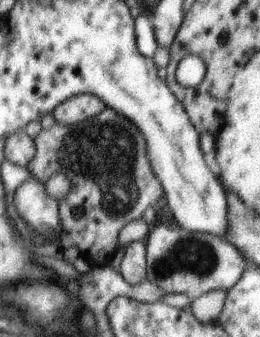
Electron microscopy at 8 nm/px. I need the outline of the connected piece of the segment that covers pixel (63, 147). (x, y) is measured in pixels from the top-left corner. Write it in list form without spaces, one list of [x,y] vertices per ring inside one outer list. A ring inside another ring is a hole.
[[[106,107],[102,114],[77,125],[56,123],[35,138],[35,158],[27,169],[36,179],[46,182],[53,174],[64,174],[70,180],[70,192],[58,200],[62,220],[60,248],[76,247],[92,266],[109,266],[120,232],[120,200],[122,220],[138,220],[146,208],[158,210],[163,186],[156,180],[147,144],[140,129]]]

